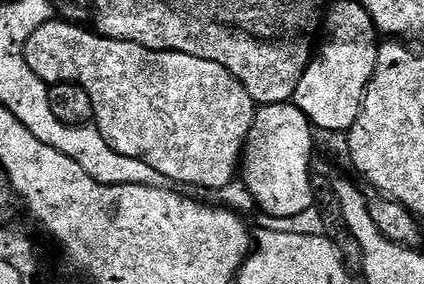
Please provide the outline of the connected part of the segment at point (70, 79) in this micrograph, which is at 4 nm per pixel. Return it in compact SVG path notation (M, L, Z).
M65 19L43 23L26 41L24 52L31 71L47 86L63 83L80 86L94 108L93 124L108 147L120 151L120 155L128 155L128 159L148 163L148 167L160 171L167 182L179 181L182 185L213 191L235 180L256 102L250 98L248 90L231 77L225 64L198 55L161 53L131 41L103 37L94 31L89 33L82 27Z

